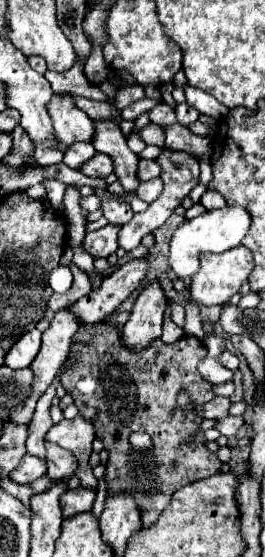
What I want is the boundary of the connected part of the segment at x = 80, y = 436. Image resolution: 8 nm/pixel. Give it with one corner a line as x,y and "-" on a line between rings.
76,416
74,420
62,420
54,424
46,434
48,442
60,444
62,448
72,452
80,464
88,464
94,438
96,432
92,422
84,420
82,416

